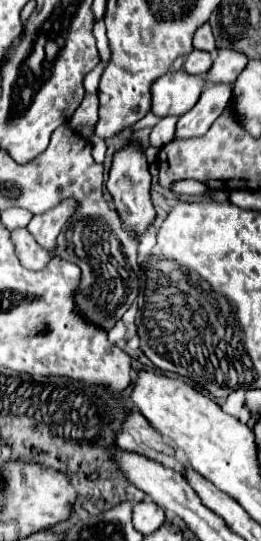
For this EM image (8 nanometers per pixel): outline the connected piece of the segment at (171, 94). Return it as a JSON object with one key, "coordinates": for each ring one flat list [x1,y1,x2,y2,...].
{"coordinates":[[185,70,167,72,151,86,153,104,151,110,157,116,183,116,195,106,201,96,205,80,201,76,187,74]]}

